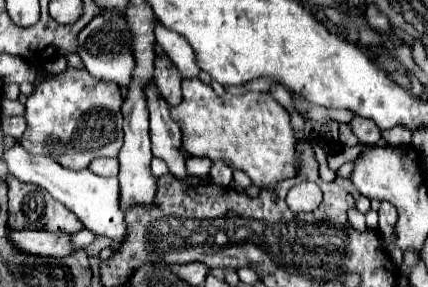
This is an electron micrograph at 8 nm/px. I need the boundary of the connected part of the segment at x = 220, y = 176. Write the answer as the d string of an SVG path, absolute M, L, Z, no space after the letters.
M224 161L212 163L210 175L212 175L212 183L218 183L218 185L230 185L232 183L232 169Z

